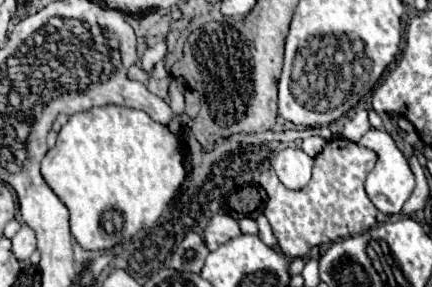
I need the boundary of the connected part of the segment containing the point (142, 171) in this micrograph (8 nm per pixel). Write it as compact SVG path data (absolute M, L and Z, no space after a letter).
M119 105L91 107L69 117L59 131L57 145L41 161L41 173L55 195L67 205L71 213L71 233L83 249L111 249L131 239L143 227L153 225L185 181L179 137L147 113Z

